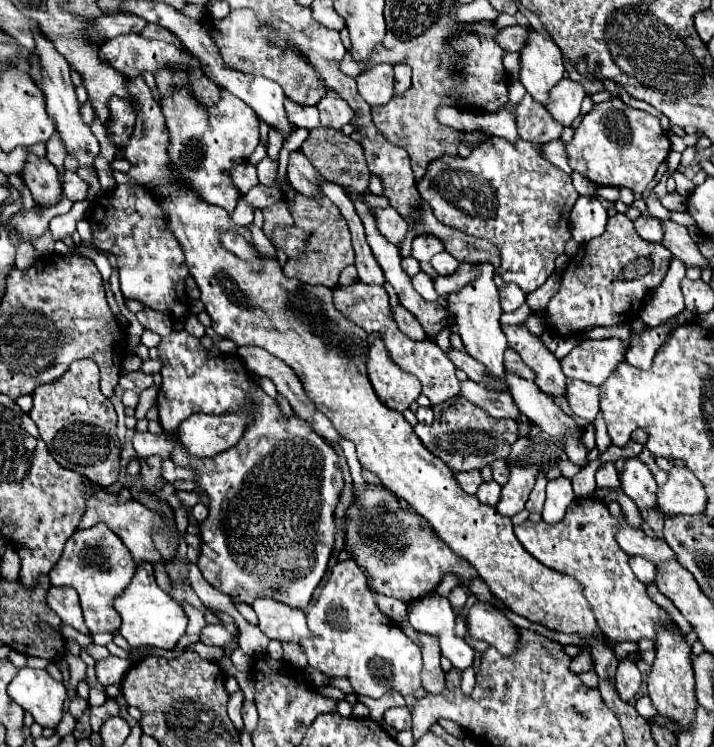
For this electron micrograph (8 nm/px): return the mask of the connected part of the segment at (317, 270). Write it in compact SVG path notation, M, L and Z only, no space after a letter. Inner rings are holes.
M296 193L296 197L288 201L288 209L290 215L294 217L294 225L300 227L306 233L306 249L310 249L306 255L296 255L290 257L288 263L282 267L282 273L286 277L294 277L302 283L310 283L310 285L326 285L326 287L336 287L338 285L338 275L344 267L354 263L354 251L352 251L352 243L350 243L350 231L346 221L342 219L342 213L338 211L338 207L326 199L324 195L314 195L314 197L306 197Z

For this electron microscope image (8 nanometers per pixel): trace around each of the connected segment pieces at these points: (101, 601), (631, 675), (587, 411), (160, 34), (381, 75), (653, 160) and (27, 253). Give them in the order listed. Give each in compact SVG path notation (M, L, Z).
M98 523L90 529L74 531L74 535L64 545L62 557L52 567L48 577L52 585L68 585L78 591L84 621L90 633L106 633L106 631L114 633L118 631L120 619L112 607L112 601L114 595L120 595L120 591L126 589L134 571L136 571L136 563L132 561L132 555L126 549L126 545L118 539L116 533L112 533L108 527L102 527L102 523Z
M628 659L620 661L618 671L616 671L616 691L618 691L620 699L630 703L632 697L638 693L640 683L642 683L642 675L640 675L638 667L634 663L630 663Z
M566 379L564 397L576 417L582 417L582 419L594 423L596 413L598 413L598 387L576 381L576 379Z
M148 23L148 25L146 25L146 31L142 31L140 35L146 37L146 39L160 39L160 41L172 43L172 45L176 45L176 47L182 45L182 43L180 43L180 41L178 41L170 31L166 31L166 29L162 29L162 27L154 25L154 23Z
M376 65L356 77L358 93L368 105L384 105L394 95L394 71L392 65Z
M614 97L592 107L566 145L566 153L570 167L592 183L628 187L634 193L642 193L654 179L660 163L668 157L670 141L654 115L632 109L622 99Z
M11 230L10 238L17 247L15 266L20 270L28 269L38 259L37 250L31 244L19 241L14 230Z

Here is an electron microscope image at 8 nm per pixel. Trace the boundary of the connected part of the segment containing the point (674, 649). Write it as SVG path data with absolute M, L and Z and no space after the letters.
M676 625L656 629L656 659L648 677L648 693L658 713L670 715L682 725L680 731L686 731L686 727L690 727L690 719L694 717L694 707L698 705L698 701L694 699L694 675L692 675L690 653L692 647L686 643L684 633Z

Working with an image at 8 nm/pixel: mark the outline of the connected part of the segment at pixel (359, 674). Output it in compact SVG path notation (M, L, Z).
M348 559L332 567L326 585L308 611L308 627L312 637L304 639L302 647L310 667L328 677L348 679L358 695L378 699L392 689L402 695L412 695L420 687L420 649L378 609L376 599L368 591L366 577L354 561Z

